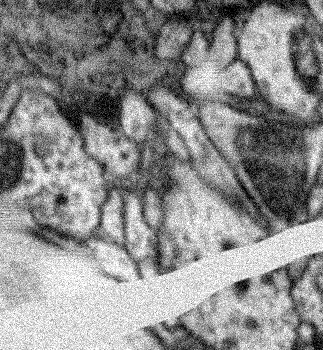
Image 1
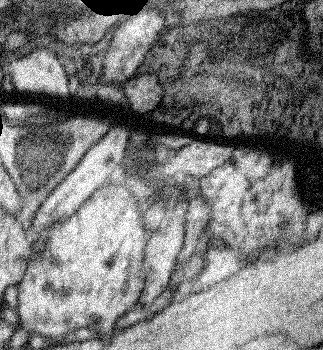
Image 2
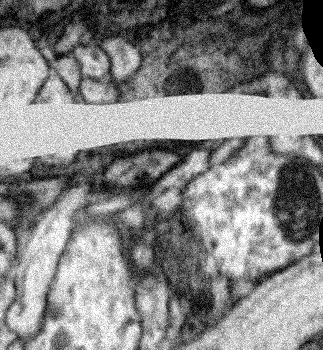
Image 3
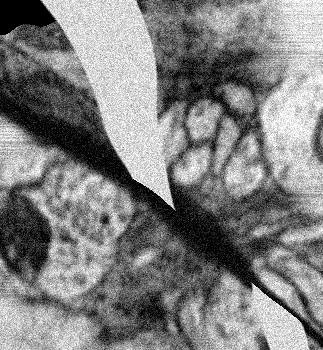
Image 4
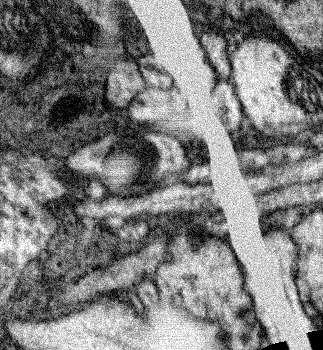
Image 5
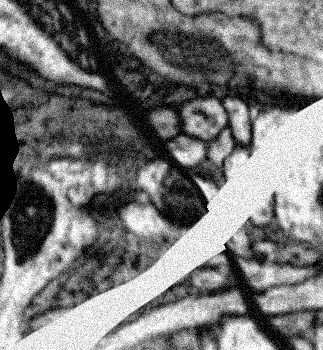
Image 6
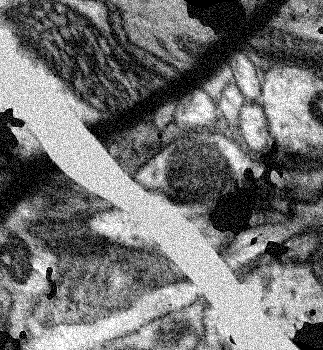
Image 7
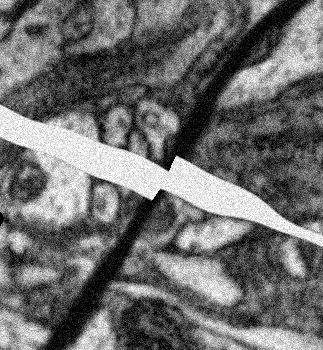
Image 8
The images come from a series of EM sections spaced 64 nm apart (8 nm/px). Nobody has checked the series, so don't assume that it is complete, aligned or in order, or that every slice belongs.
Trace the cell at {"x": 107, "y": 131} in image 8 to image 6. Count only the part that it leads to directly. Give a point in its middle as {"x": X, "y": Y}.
{"x": 239, "y": 120}

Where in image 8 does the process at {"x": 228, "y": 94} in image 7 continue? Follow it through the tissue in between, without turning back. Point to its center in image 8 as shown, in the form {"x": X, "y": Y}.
{"x": 136, "y": 147}

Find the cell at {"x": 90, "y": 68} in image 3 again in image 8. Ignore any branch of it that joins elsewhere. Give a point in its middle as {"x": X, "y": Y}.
{"x": 155, "y": 120}

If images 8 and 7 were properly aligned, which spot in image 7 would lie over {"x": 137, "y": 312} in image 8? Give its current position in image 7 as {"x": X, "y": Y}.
{"x": 185, "y": 318}

